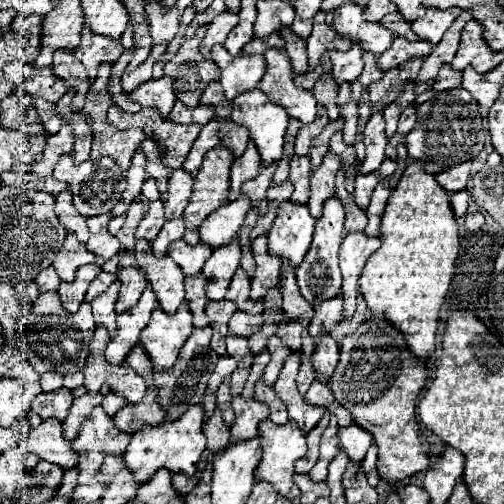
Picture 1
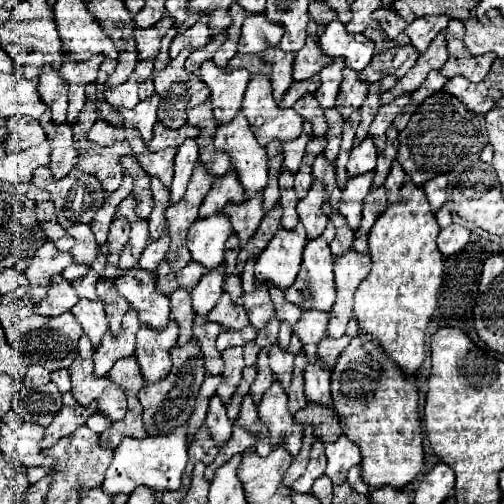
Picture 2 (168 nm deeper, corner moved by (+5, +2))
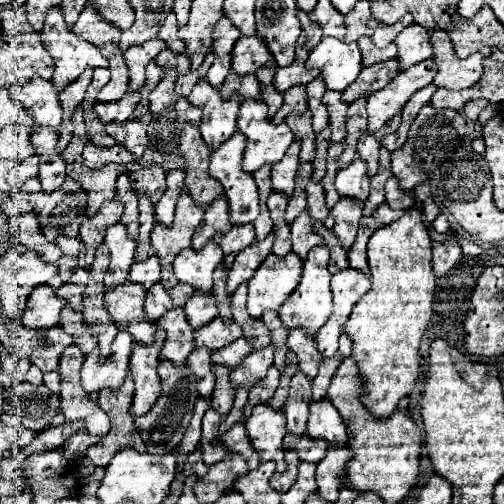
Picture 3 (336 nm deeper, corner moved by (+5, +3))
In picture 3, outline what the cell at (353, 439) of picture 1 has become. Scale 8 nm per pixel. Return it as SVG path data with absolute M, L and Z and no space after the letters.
M330 447L326 457L318 463L316 467L316 483L318 483L318 493L326 501L336 501L338 491L340 491L340 477L338 473L344 469L348 463L350 449L348 447Z

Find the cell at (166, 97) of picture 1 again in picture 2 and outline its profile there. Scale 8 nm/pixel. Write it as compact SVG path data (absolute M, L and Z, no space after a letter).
M152 94L150 98L138 102L134 108L120 108L120 112L124 116L124 124L138 128L146 142L152 140L152 128L154 128L154 122L156 122L158 104L160 104L160 96Z

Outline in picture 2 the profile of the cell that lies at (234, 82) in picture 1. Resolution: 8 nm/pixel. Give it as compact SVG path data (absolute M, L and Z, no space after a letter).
M212 60L202 62L198 76L206 82L210 88L210 102L214 108L214 118L218 124L224 124L232 120L244 100L246 86L250 82L250 72L244 68L226 72L224 68L216 66Z

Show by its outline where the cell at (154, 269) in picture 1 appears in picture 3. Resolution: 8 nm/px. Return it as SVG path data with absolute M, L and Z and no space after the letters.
M120 285L116 289L106 291L104 295L104 307L108 309L110 319L120 331L128 331L136 343L150 345L154 341L154 329L150 321L144 321L144 297L146 291L136 285Z

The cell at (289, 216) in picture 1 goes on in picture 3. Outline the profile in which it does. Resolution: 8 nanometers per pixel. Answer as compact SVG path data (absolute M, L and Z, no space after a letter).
M274 253L256 269L254 277L248 281L248 301L246 309L252 319L260 319L266 309L278 311L280 305L292 295L302 275L302 261L288 253L286 257L276 257Z

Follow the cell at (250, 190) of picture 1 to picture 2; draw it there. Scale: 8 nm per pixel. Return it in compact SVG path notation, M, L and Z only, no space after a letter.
M258 192L258 196L252 200L244 200L240 204L234 204L232 210L224 210L230 216L232 228L234 232L240 236L240 242L244 244L258 228L262 216L264 216L264 208L262 208L262 192Z

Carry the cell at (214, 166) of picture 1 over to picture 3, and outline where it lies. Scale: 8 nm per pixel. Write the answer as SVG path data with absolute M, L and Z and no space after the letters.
M182 193L176 203L176 219L172 229L160 229L160 225L154 227L150 243L152 243L152 255L160 257L162 263L160 283L164 285L164 289L170 289L178 283L176 277L172 277L172 261L182 249L192 245L192 235L200 225L202 215L204 209L200 209L200 205L192 205L192 197Z

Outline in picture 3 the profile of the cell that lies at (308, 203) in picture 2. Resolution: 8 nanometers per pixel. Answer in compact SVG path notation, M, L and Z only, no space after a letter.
M308 211L300 213L300 217L292 223L292 251L302 259L306 261L306 255L310 249L318 247L322 243L320 235L314 233L314 227L312 227L312 219L308 215Z

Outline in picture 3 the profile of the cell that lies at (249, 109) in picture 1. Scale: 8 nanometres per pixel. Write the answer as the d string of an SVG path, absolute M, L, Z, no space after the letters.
M238 131L216 153L212 153L210 167L208 167L210 177L220 181L220 185L224 189L224 195L226 195L226 201L228 201L228 207L230 207L230 223L234 227L252 223L260 213L258 211L258 187L256 187L256 181L254 181L254 177L248 177L248 173L244 173L240 169L242 155L244 155L244 135Z

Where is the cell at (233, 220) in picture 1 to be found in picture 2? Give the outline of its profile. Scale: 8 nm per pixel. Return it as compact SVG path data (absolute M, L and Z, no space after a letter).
M216 212L208 218L198 218L188 230L188 248L192 260L200 262L208 270L216 268L224 260L224 244L232 234L230 218L224 212Z

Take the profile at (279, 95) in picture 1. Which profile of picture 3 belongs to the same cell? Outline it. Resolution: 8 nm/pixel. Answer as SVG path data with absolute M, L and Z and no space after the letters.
M242 101L238 129L248 139L242 157L242 169L246 173L254 173L262 165L278 163L294 141L288 125L272 125L266 119L266 107L262 101Z

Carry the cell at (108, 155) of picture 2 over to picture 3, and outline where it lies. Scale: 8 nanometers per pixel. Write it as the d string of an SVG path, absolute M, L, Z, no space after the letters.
M74 163L66 167L68 177L74 177L82 186L82 189L88 193L88 201L85 214L88 217L96 215L98 209L102 207L106 201L112 201L116 197L116 179L120 173L124 173L124 165L106 165L102 169L102 177L100 171L90 171L86 167L82 167L82 163Z

